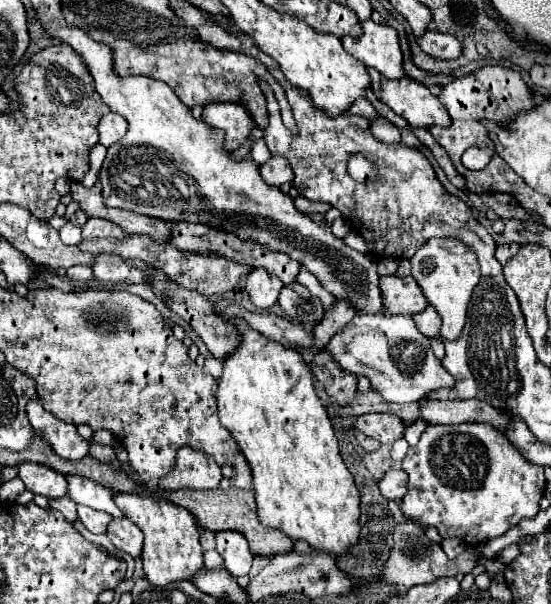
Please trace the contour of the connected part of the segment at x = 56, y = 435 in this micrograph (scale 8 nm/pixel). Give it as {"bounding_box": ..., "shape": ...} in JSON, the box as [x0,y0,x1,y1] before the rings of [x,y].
{"bounding_box":[27,399,89,461],"shape":[[[39,399],[35,403],[29,403],[27,415],[29,415],[29,423],[43,433],[43,437],[49,441],[53,451],[57,451],[57,455],[71,461],[79,461],[87,455],[89,441],[81,439],[73,423],[65,423],[53,417],[49,411],[45,411]]]}

